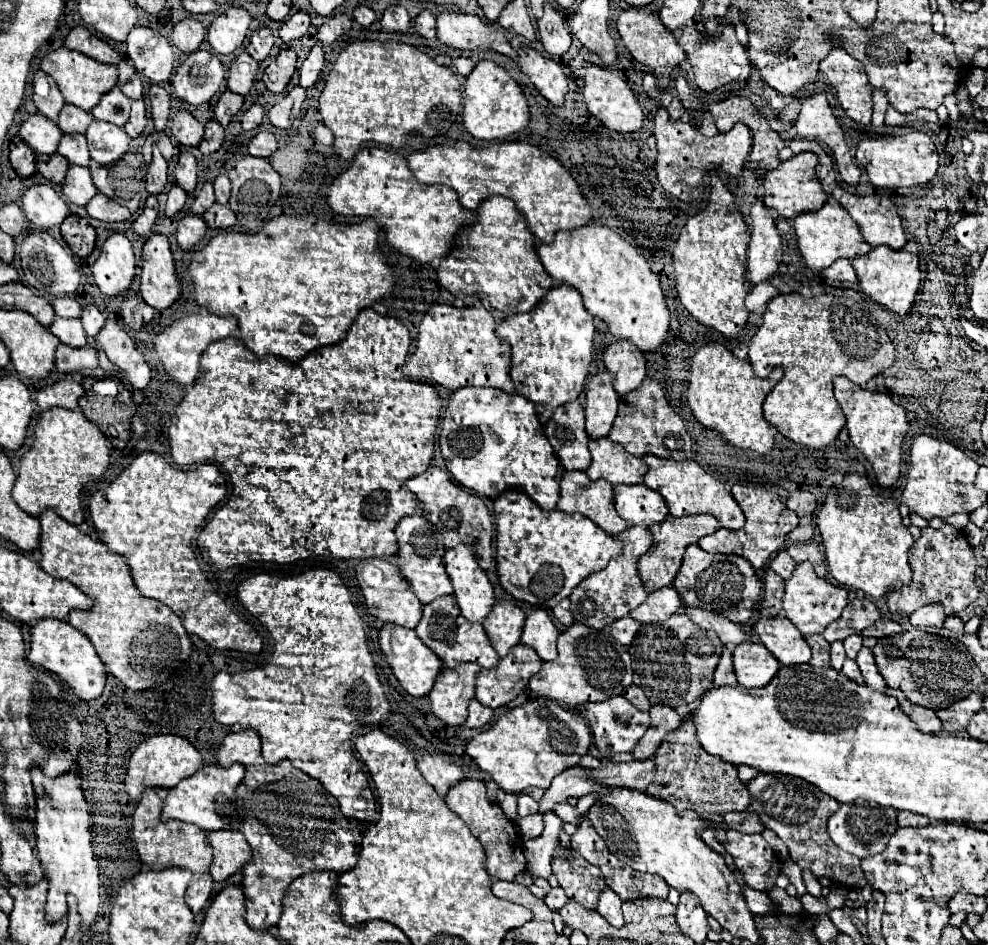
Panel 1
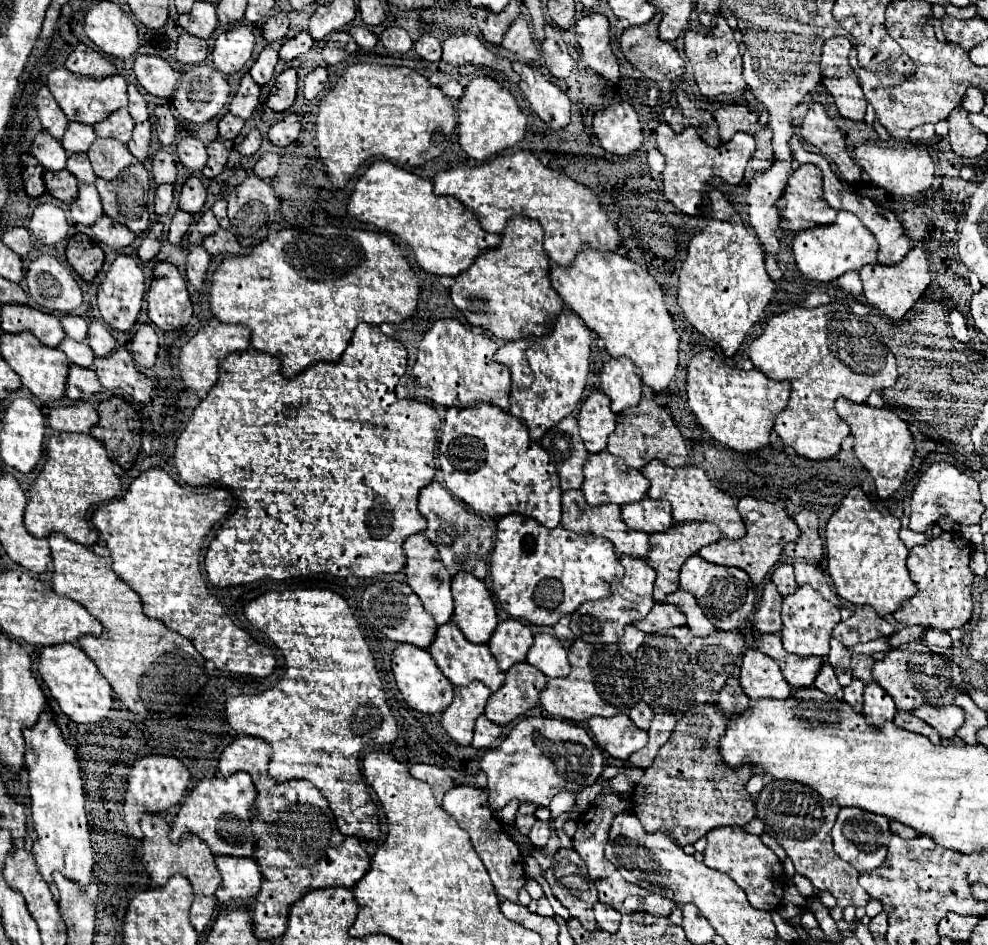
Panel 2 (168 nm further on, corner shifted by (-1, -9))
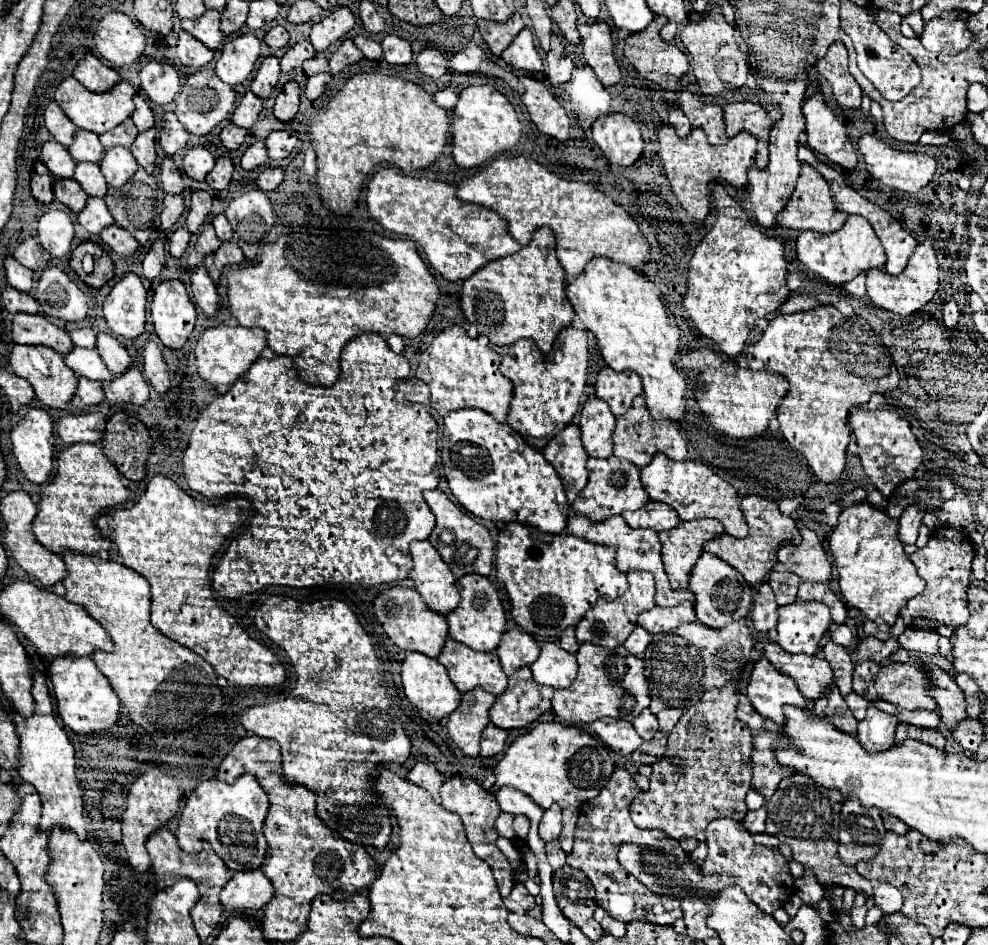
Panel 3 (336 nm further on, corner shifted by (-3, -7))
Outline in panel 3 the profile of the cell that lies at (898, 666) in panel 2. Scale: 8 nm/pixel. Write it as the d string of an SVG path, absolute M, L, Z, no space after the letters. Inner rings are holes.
M889 663L881 667L875 679L875 689L879 699L901 709L937 709L937 703L927 695L927 677L915 663Z

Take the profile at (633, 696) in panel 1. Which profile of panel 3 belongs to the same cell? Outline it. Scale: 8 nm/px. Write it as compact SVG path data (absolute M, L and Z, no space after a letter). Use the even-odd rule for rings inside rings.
M645 709L645 711L633 721L633 727L635 727L635 731L641 735L641 739L649 741L649 739L653 739L655 733L657 733L657 717L655 717L649 709Z

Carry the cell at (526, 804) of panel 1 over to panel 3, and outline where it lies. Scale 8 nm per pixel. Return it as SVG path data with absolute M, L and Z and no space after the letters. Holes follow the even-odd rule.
M515 815L513 819L513 829L517 831L519 839L527 839L527 833L529 833L529 819L525 815Z

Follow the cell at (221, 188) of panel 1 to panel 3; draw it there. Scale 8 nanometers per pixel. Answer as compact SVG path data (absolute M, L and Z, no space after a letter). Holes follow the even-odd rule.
M225 215L213 217L211 223L213 223L213 229L215 229L219 241L231 241L233 239L233 229L231 229L231 225L229 225L229 221L227 221Z

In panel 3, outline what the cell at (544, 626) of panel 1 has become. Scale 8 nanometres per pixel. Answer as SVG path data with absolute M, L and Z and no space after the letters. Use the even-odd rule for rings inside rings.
M543 643L541 655L531 665L531 671L533 671L533 679L539 685L565 689L577 677L577 659L575 655L563 651L557 643Z

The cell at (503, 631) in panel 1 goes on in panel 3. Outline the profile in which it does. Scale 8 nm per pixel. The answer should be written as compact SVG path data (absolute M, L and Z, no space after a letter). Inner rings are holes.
M513 627L503 633L501 645L495 651L501 659L501 667L507 675L513 675L519 667L531 665L539 655L539 645L531 635Z

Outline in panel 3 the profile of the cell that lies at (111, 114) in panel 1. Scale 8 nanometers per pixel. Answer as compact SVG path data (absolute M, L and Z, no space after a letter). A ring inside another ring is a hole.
M125 119L119 127L115 127L113 131L107 131L107 133L103 133L103 135L99 135L99 139L101 139L101 143L103 143L103 147L105 149L111 149L111 147L117 147L117 145L121 145L121 147L131 147L133 145L133 141L135 141L135 137L137 137L137 127L135 127L135 123L131 121L131 119Z

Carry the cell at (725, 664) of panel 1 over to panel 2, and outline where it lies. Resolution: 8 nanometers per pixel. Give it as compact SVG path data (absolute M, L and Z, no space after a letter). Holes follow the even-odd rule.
M729 677L727 685L723 685L723 689L717 693L717 705L725 717L741 713L743 709L749 707L749 703L751 699L743 693L737 677Z

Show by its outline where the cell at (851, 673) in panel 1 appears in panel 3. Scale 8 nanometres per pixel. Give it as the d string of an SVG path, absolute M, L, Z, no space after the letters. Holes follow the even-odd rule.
M849 693L849 695L845 695L845 701L847 701L847 705L849 705L849 709L853 711L853 717L855 717L857 721L865 719L865 711L867 711L867 707L869 707L869 701L867 701L867 699L863 699L863 697L857 695L857 693Z

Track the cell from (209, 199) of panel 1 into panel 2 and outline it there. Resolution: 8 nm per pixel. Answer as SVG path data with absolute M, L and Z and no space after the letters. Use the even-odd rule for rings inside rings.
M209 209L209 211L205 211L205 213L203 213L203 217L199 217L199 221L195 223L195 229L197 229L203 237L213 235L213 233L219 229L219 223L215 221L215 215L211 213L211 209Z

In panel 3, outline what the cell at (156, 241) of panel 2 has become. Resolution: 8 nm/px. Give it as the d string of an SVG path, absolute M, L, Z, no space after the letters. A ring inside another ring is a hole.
M157 239L151 247L151 251L145 255L143 259L143 275L145 279L153 281L159 277L159 273L163 271L165 267L165 247L163 247L163 241Z

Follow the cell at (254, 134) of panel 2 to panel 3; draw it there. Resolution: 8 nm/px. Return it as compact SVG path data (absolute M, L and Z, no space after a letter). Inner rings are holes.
M257 141L253 143L251 147L247 147L247 151L243 153L241 157L241 167L245 171L253 171L257 169L259 165L265 165L269 159L267 159L267 149L265 149L265 143L263 141Z

